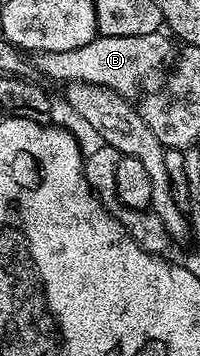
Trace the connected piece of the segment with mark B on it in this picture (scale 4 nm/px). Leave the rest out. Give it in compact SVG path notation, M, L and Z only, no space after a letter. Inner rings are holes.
M161 31L132 37L97 35L93 41L78 49L38 51L32 54L30 60L32 70L37 75L39 73L61 83L97 84L123 98L134 99L143 92L150 93L162 86L177 55L173 45L174 40Z

